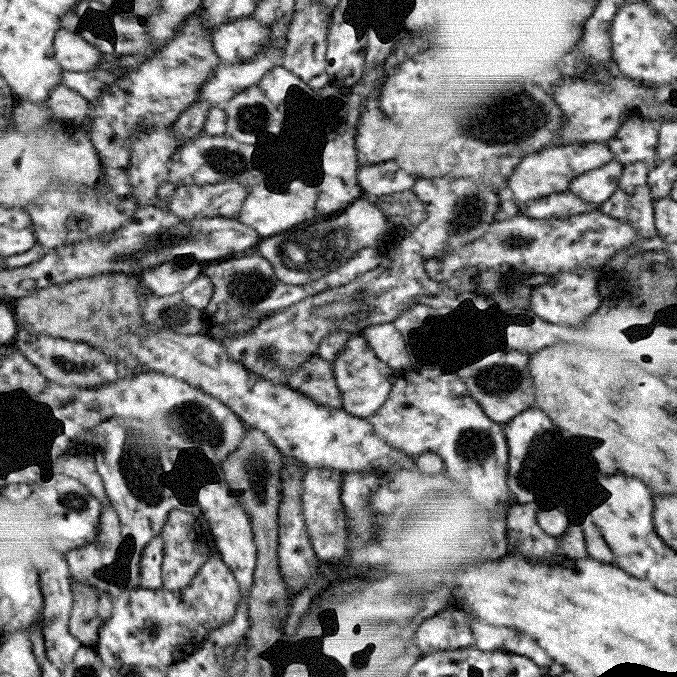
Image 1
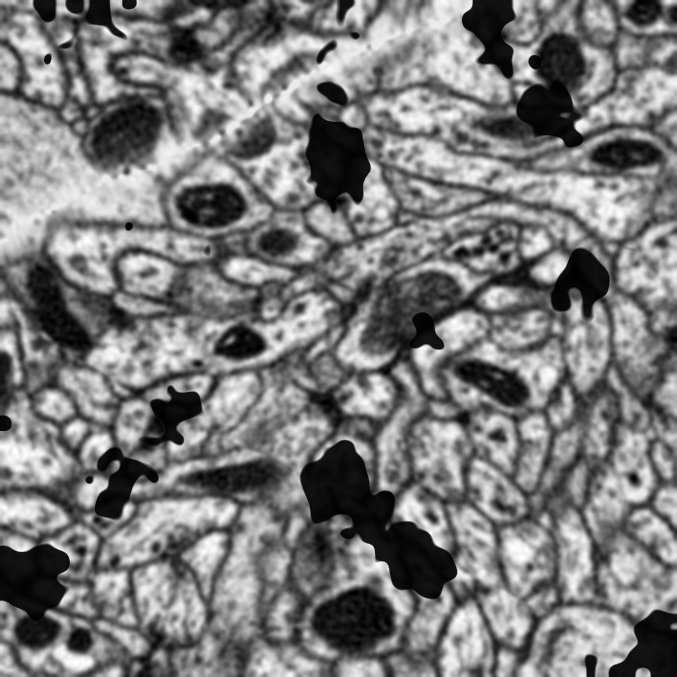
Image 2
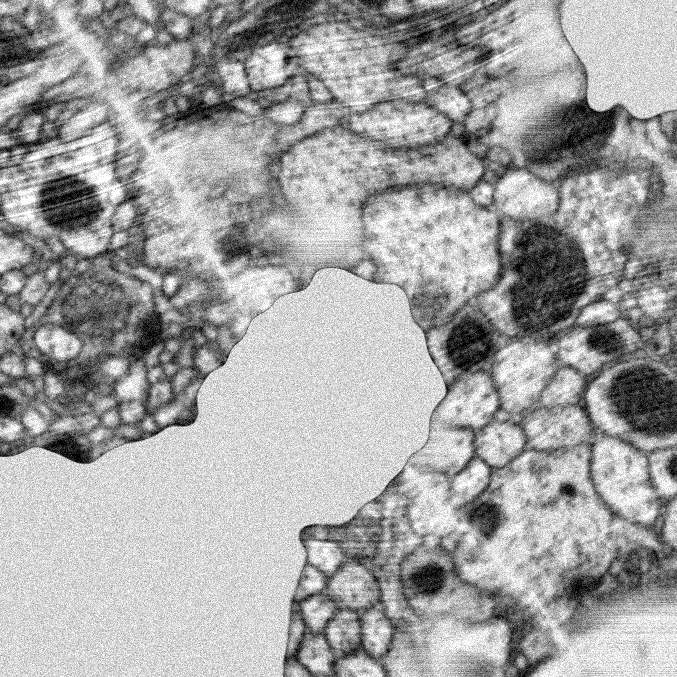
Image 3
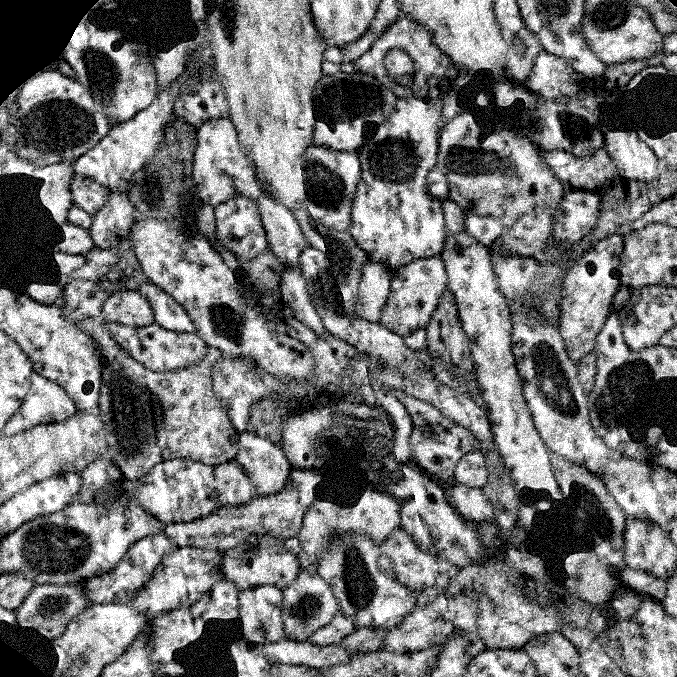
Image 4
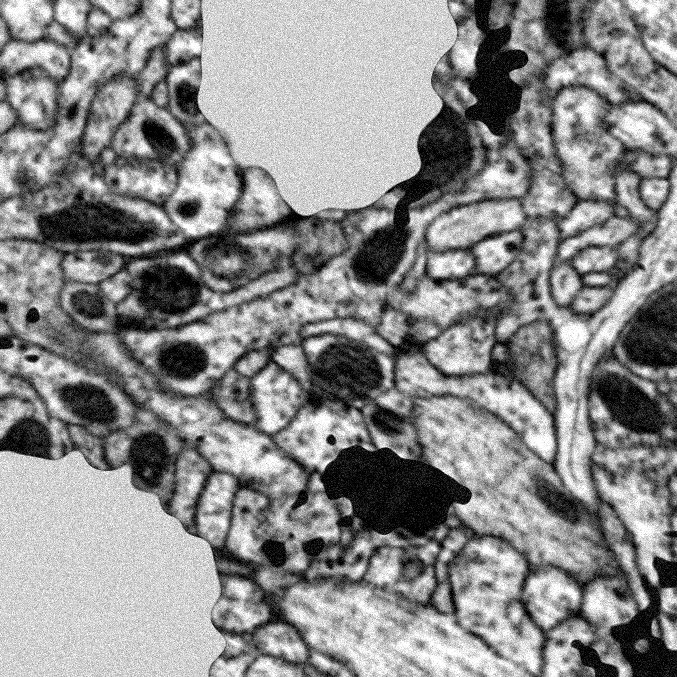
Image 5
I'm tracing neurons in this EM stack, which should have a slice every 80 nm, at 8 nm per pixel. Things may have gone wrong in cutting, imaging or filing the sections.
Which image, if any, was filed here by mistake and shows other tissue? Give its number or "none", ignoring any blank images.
3

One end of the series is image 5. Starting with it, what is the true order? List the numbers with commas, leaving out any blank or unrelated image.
5, 1, 4, 2

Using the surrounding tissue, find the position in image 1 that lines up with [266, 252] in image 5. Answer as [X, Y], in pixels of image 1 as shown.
[343, 238]

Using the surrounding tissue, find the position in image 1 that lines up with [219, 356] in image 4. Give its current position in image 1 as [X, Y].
[489, 215]

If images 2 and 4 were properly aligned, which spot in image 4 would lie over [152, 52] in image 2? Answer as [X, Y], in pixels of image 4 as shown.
[426, 70]

